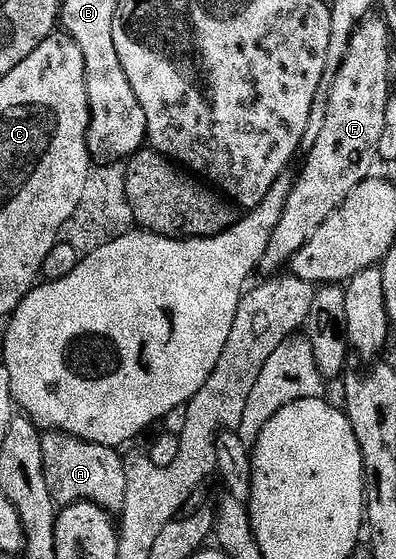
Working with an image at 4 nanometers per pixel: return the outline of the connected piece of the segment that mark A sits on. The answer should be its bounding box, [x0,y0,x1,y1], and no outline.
[40,430,128,514]

